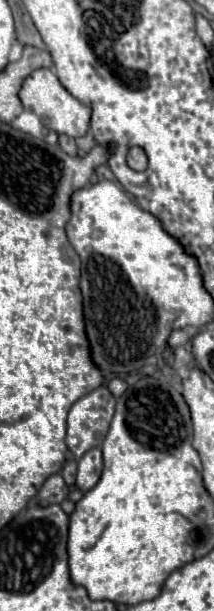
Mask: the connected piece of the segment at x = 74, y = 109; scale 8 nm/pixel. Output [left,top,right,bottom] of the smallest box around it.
[19,69,91,137]

